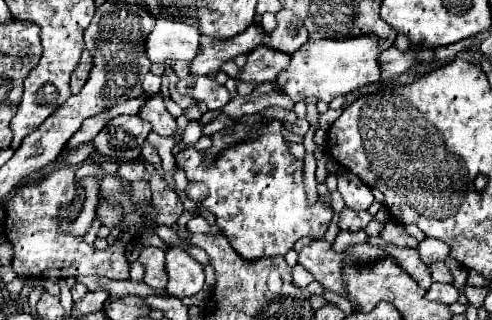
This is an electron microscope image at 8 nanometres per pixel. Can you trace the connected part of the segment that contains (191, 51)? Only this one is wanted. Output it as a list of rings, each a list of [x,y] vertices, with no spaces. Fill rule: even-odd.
[[[159,18],[147,34],[147,58],[151,62],[175,62],[195,58],[199,52],[199,30],[195,26]]]

